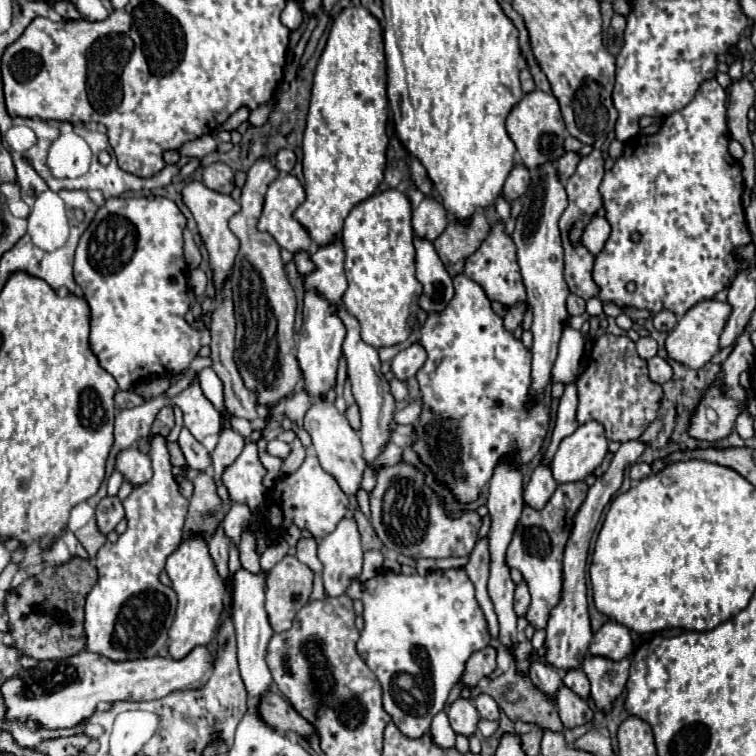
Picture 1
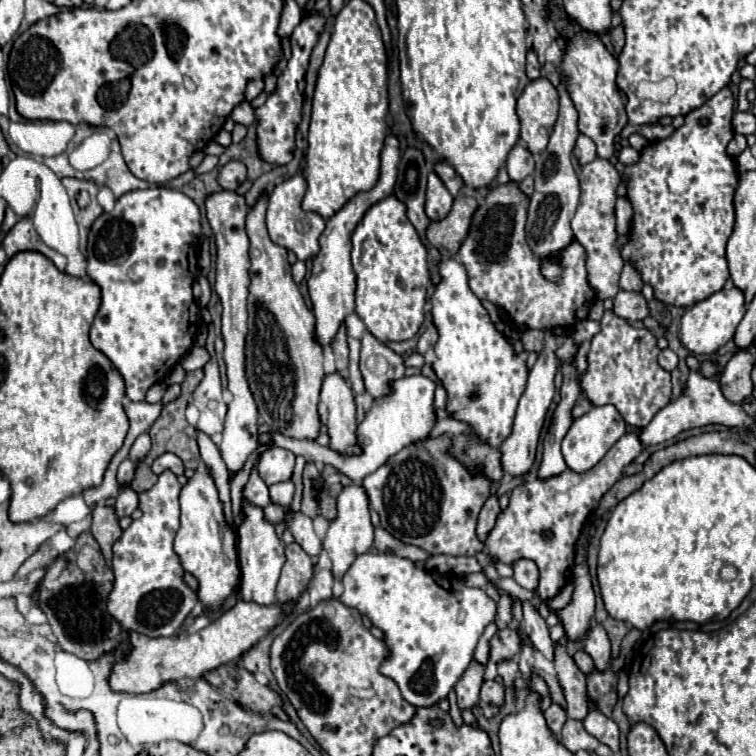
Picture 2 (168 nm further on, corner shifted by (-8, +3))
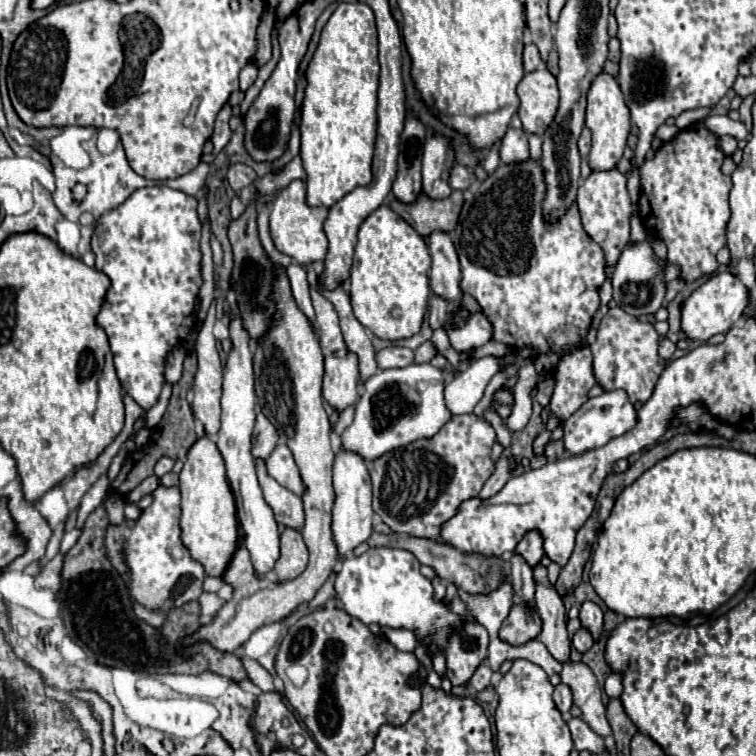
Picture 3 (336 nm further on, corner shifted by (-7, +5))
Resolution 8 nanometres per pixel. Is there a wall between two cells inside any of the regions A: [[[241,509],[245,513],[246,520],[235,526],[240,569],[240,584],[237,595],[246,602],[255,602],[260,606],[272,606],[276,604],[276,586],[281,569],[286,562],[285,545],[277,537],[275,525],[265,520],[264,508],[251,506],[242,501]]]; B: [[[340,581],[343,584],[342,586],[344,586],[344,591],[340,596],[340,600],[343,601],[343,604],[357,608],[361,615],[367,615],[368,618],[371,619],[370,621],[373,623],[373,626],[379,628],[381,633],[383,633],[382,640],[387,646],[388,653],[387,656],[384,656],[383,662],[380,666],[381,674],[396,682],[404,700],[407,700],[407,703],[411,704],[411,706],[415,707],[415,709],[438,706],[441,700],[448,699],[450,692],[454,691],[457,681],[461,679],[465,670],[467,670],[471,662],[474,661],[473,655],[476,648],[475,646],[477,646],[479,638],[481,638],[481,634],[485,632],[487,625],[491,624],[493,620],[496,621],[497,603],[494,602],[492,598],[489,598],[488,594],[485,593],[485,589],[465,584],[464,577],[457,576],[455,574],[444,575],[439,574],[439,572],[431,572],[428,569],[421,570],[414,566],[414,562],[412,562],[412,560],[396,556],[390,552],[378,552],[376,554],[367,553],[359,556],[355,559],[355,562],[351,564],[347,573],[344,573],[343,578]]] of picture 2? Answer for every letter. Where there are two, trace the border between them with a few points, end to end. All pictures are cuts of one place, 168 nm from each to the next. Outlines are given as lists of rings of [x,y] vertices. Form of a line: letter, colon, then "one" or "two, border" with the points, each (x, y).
A: one
B: one

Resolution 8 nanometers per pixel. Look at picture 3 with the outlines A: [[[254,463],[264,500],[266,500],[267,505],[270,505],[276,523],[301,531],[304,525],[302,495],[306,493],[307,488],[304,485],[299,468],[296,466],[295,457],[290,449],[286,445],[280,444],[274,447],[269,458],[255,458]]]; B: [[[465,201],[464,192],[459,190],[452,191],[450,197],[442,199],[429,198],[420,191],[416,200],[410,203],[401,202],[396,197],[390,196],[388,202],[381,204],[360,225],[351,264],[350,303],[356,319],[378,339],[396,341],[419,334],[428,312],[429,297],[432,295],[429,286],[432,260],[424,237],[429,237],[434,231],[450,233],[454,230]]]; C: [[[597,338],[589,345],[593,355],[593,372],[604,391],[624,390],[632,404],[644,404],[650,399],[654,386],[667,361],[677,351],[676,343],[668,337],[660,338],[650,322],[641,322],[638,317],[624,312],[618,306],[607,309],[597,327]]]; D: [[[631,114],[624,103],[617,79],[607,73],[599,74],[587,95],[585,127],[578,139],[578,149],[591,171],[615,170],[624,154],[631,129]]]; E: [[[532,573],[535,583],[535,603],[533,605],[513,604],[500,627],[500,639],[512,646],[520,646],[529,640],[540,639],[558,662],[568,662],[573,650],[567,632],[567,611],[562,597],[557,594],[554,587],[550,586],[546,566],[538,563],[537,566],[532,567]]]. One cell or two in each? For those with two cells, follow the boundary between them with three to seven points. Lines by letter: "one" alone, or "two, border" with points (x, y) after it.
A: two, border (265, 459), (266, 470), (278, 482), (301, 497)
B: two, border (388, 202), (387, 204), (423, 237)
C: two, border (660, 338), (658, 341), (658, 354), (666, 361)
D: two, border (585, 127), (590, 131), (590, 148), (585, 159)
E: two, border (534, 604), (541, 620), (541, 629), (537, 638)

